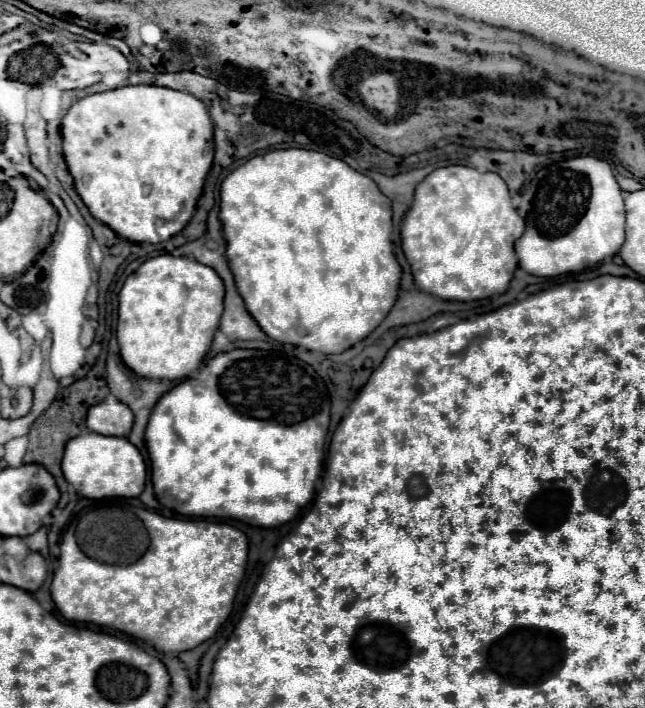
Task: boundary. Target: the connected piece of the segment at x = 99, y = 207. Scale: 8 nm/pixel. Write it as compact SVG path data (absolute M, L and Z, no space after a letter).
M129 85L129 87L119 87L119 89L111 89L111 91L103 91L103 93L93 93L93 95L87 95L71 105L71 109L67 111L67 115L63 119L61 133L63 133L63 157L67 161L69 173L75 179L75 189L77 189L79 197L87 205L89 213L95 219L109 225L117 235L125 237L131 243L161 243L161 241L167 241L173 235L177 235L189 223L189 219L195 211L197 199L201 197L203 183L205 183L205 177L211 169L213 153L215 153L213 123L209 119L207 107L197 97L193 97L191 93L183 93L183 91L175 91L175 89L167 89L167 87L157 87L157 85L135 85L135 87Z

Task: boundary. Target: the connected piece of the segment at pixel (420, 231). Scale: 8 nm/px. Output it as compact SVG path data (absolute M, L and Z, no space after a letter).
M451 165L435 169L415 189L415 199L401 227L403 251L421 291L445 301L477 301L501 295L517 269L515 241L523 235L523 219L511 205L505 181L497 173L479 173L473 167Z

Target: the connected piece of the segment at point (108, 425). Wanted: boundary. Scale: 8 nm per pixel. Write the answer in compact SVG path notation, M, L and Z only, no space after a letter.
M109 397L89 409L87 427L89 431L99 435L127 437L133 427L133 413L127 405L123 405L115 397Z

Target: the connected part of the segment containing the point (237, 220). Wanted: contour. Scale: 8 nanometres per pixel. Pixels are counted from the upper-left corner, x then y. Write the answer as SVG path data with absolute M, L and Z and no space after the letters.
M279 149L269 151L265 155L251 157L247 163L239 165L235 171L227 175L221 183L221 221L227 241L227 259L229 267L235 275L237 289L247 305L247 311L255 317L259 327L279 343L291 343L297 347L305 347L309 351L317 351L323 355L335 355L351 349L355 343L365 339L371 331L379 327L379 323L387 317L389 309L397 301L399 283L401 283L401 265L397 263L391 247L391 229L393 229L393 213L391 199L385 197L379 187L363 173L351 169L345 161L329 157L325 153L309 151L309 149Z

